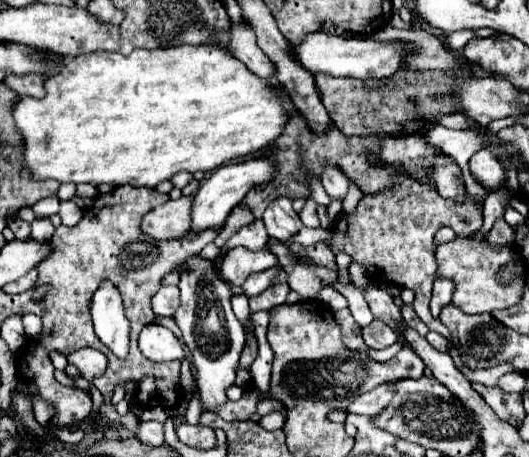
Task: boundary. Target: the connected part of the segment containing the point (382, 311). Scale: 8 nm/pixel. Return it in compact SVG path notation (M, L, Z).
M368 288L366 300L368 300L368 306L370 306L374 318L384 320L392 330L396 330L396 326L392 326L392 318L400 318L404 322L400 308L394 304L392 296L384 288Z

